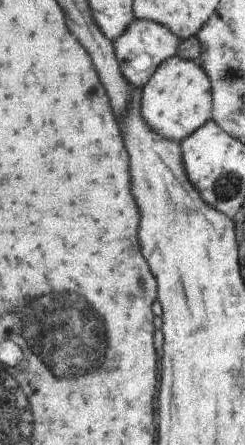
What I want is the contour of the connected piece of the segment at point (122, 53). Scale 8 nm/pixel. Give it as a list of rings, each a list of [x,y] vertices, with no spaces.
[[[138,19],[138,22],[134,22],[134,26],[130,26],[130,30],[126,30],[126,34],[122,33],[121,35],[122,38],[118,37],[116,41],[113,41],[113,45],[116,47],[117,61],[129,84],[140,89],[152,80],[152,76],[160,68],[161,62],[176,54],[181,41],[169,27],[145,19]]]

